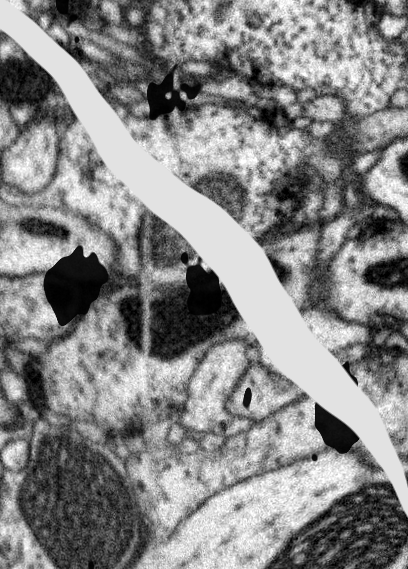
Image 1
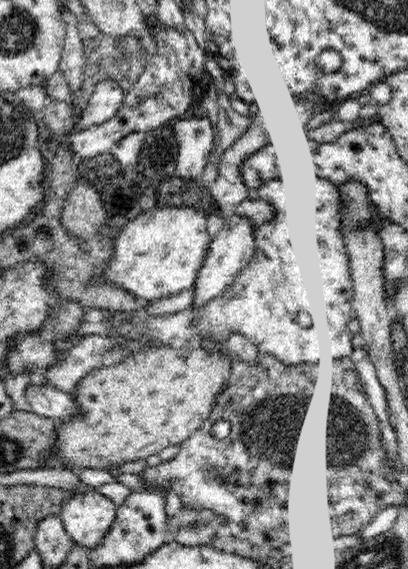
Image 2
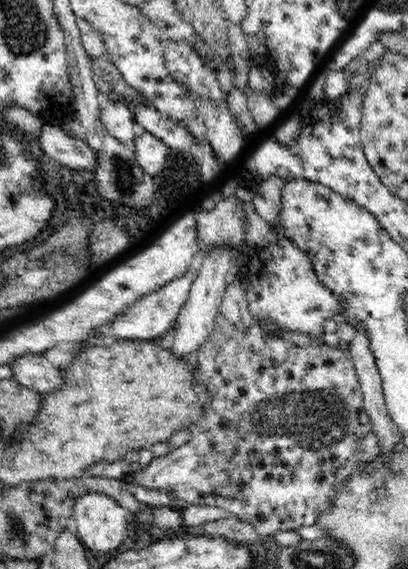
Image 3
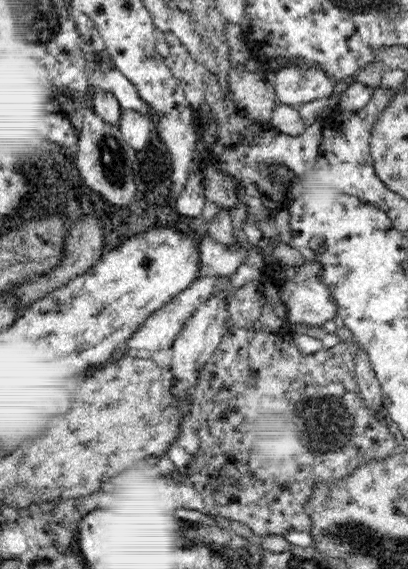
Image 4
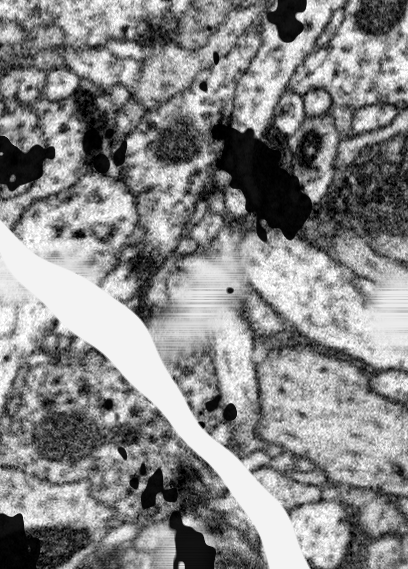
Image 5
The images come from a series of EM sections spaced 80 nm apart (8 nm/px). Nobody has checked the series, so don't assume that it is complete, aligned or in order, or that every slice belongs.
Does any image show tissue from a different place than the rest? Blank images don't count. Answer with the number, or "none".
1

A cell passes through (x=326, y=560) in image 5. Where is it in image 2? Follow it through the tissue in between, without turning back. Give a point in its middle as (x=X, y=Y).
(x=88, y=516)

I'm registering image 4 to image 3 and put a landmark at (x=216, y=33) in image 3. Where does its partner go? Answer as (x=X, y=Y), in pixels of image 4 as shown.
(x=207, y=26)

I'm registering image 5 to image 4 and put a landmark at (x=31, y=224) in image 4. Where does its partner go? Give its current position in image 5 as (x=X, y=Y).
(x=387, y=215)

